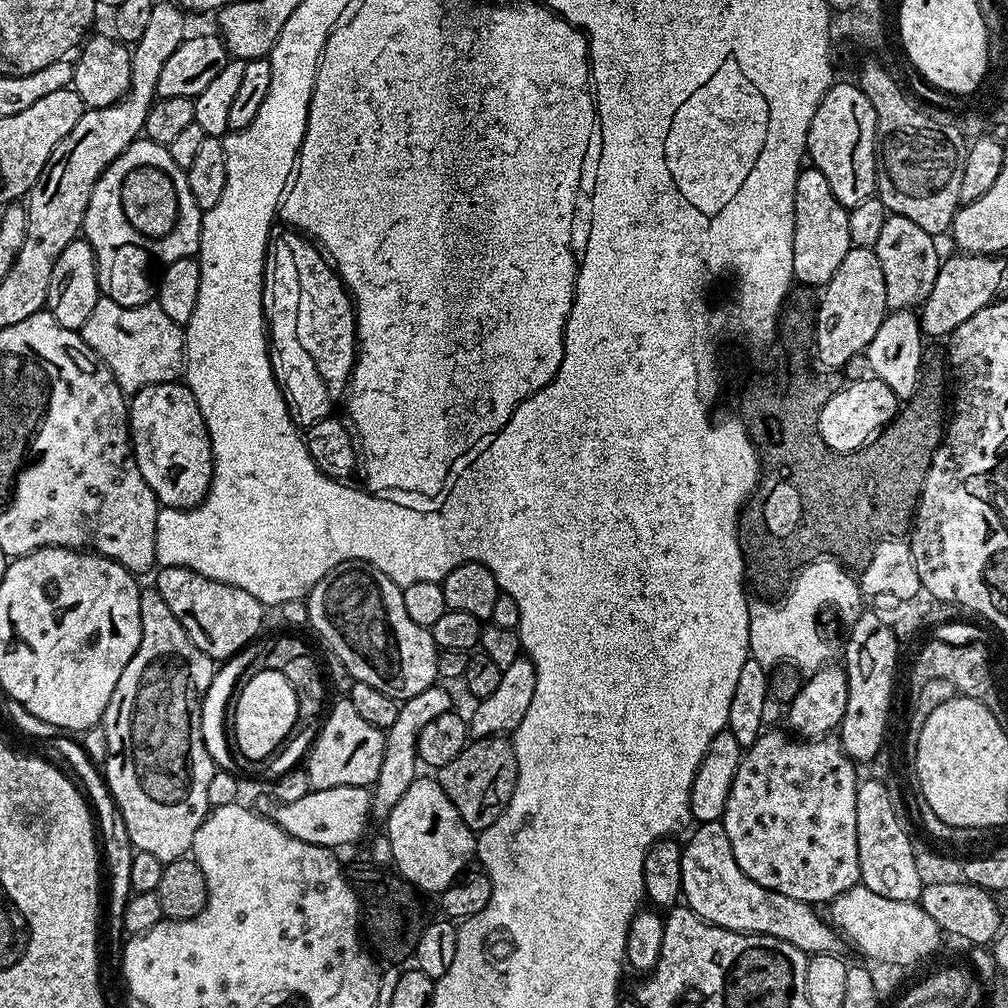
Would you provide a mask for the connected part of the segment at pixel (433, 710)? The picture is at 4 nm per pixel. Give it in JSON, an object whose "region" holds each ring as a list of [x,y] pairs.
{"region":[[[439,683],[431,684],[422,694],[414,694],[414,698],[403,701],[398,710],[398,719],[394,721],[394,726],[390,726],[384,732],[384,753],[382,754],[382,770],[377,778],[372,792],[372,816],[387,818],[390,810],[410,790],[410,786],[418,778],[418,757],[416,754],[416,743],[418,734],[429,722],[434,722],[444,712],[453,711],[452,696],[446,689],[440,688]]]}

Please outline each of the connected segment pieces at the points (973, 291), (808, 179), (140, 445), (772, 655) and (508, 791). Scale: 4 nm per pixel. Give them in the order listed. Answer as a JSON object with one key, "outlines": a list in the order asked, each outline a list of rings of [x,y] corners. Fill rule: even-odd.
{"outlines":[[[[955,254],[941,263],[938,278],[934,278],[934,290],[930,290],[928,299],[919,309],[920,331],[925,337],[941,336],[947,338],[966,318],[982,310],[997,299],[996,291],[1004,280],[1003,259],[996,256],[974,256]]],[[[805,167],[796,179],[794,190],[794,277],[797,284],[812,290],[823,289],[830,278],[834,278],[834,270],[842,266],[842,258],[846,258],[851,248],[848,209],[834,198],[834,190],[830,190],[830,182],[826,182],[822,170]]],[[[187,383],[148,385],[135,392],[128,406],[132,455],[157,501],[166,508],[194,508],[212,486],[212,443]]],[[[817,558],[803,565],[780,598],[784,600],[756,599],[760,600],[752,598],[748,601],[748,650],[751,659],[765,666],[787,662],[804,674],[814,673],[829,663],[828,644],[820,637],[820,624],[816,621],[820,611],[833,608],[840,612],[845,622],[859,616],[862,611],[862,593],[857,577],[840,561],[831,558]]],[[[507,735],[482,736],[464,745],[462,754],[454,758],[454,762],[446,762],[446,766],[435,769],[434,779],[440,783],[446,798],[454,802],[454,810],[471,828],[479,834],[487,830],[506,810],[510,798],[514,794],[518,762],[513,741]]]]}

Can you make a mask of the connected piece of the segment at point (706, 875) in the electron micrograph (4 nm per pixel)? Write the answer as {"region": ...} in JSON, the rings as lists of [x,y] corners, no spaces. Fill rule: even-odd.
{"region":[[[715,820],[714,822],[706,822],[705,824],[697,823],[691,829],[692,837],[689,838],[688,844],[685,843],[683,845],[684,853],[682,854],[682,900],[687,907],[691,908],[692,911],[697,912],[698,915],[702,919],[704,919],[707,924],[713,924],[714,926],[718,926],[719,928],[725,928],[726,930],[730,930],[731,932],[746,932],[750,936],[769,936],[770,938],[778,938],[782,942],[790,942],[790,946],[798,946],[798,950],[802,950],[803,952],[807,952],[812,956],[817,956],[818,954],[826,954],[827,952],[836,954],[841,950],[840,944],[842,945],[842,937],[839,932],[836,931],[835,928],[832,927],[831,923],[823,915],[820,916],[815,907],[810,904],[804,904],[800,900],[795,900],[794,898],[786,898],[786,894],[778,894],[774,890],[770,890],[766,886],[758,886],[758,882],[754,882],[751,880],[747,874],[743,872],[743,870],[738,866],[738,862],[734,858],[734,850],[730,846],[730,838],[726,834],[726,830],[724,829],[723,823],[720,820]]]}

